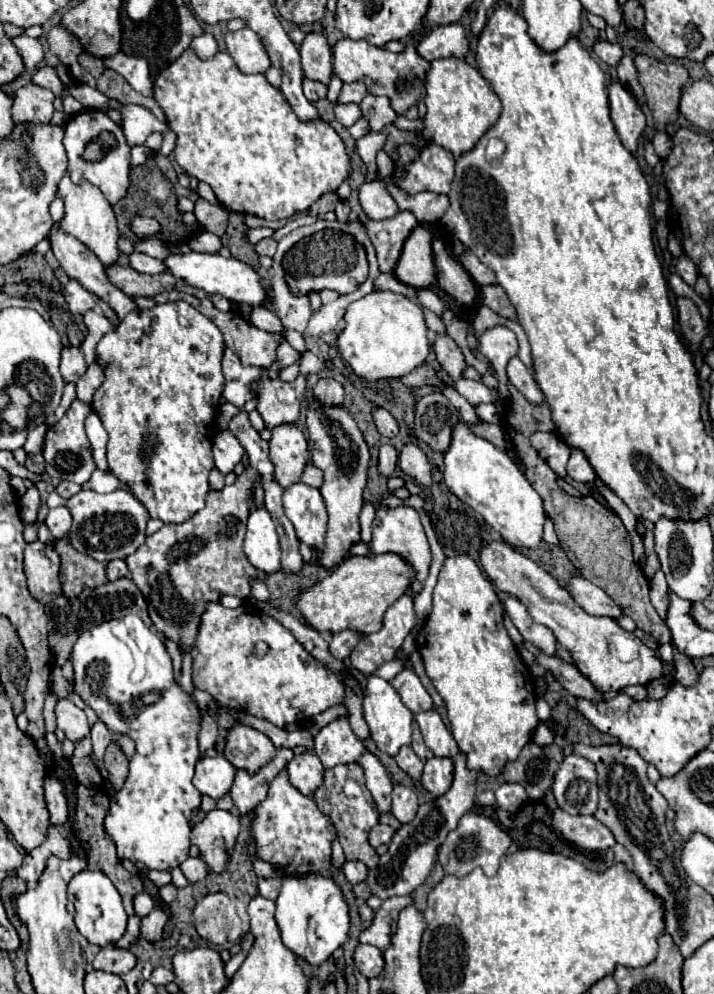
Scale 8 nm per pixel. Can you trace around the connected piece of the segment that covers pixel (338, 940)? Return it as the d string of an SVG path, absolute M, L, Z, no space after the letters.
M309 873L305 877L285 875L281 883L283 885L275 901L275 919L281 929L281 939L297 957L309 961L311 965L321 965L347 939L351 927L347 899L337 881L321 873Z

